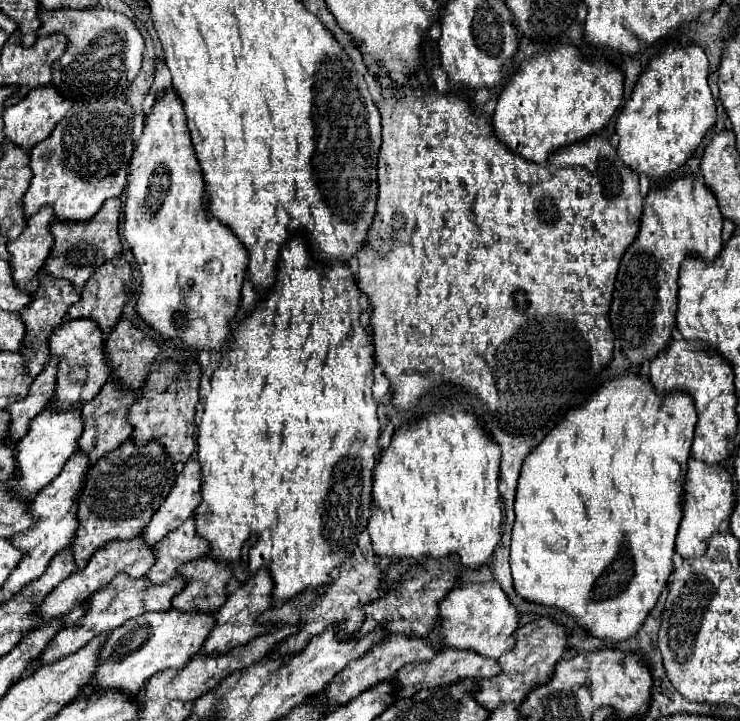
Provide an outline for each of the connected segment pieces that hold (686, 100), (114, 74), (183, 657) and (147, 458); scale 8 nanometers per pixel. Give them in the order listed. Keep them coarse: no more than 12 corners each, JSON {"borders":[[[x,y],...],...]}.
{"borders":[[[668,42],[618,120],[618,154],[652,180],[716,120],[708,58]],[[112,10],[40,12],[68,32],[52,66],[72,102],[96,102],[142,68],[144,38]],[[146,612],[110,634],[94,682],[134,694],[204,646],[214,612]],[[128,438],[86,474],[78,568],[144,530],[176,482],[160,442]]]}

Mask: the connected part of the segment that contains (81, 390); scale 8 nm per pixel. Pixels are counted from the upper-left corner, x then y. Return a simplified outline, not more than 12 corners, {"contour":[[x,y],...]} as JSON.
{"contour":[[90,318],[50,336],[60,358],[52,402],[92,400],[112,376],[104,332]]}

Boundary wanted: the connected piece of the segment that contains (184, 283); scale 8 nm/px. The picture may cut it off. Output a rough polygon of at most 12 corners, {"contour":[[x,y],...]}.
{"contour":[[182,100],[130,160],[124,238],[140,318],[220,350],[248,254],[208,212]]}

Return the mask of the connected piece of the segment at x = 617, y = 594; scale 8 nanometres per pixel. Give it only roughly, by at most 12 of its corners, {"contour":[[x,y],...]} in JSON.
{"contour":[[624,372],[526,456],[518,596],[598,638],[672,574],[696,408]]}

